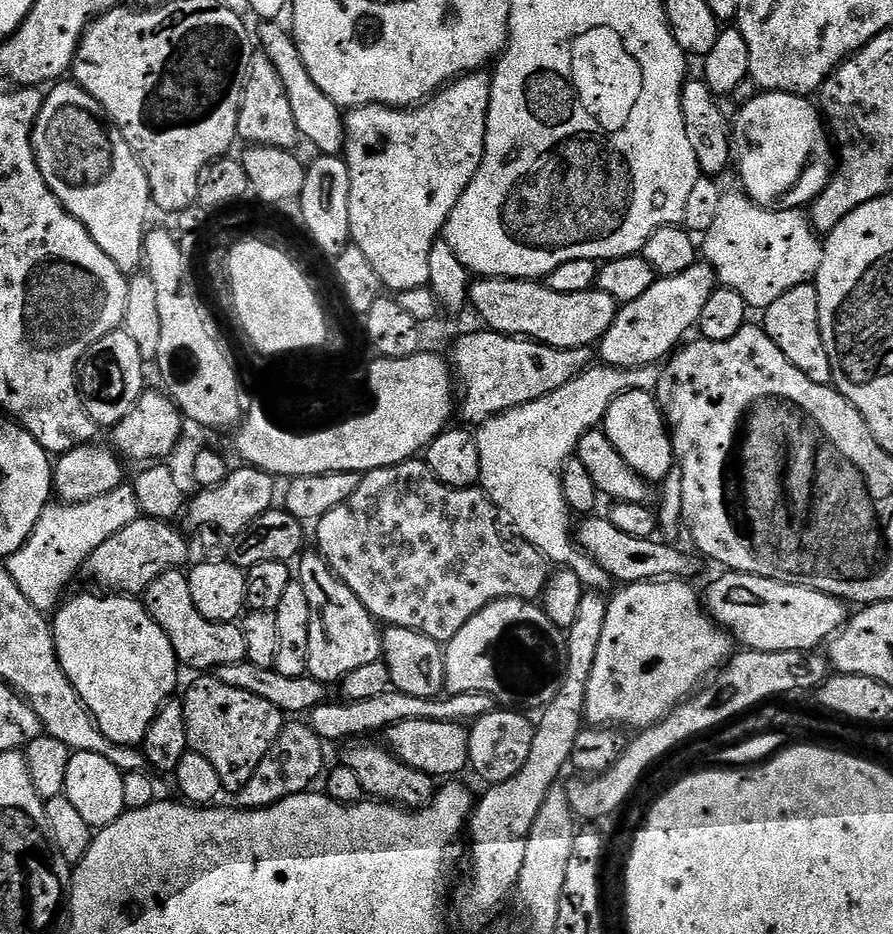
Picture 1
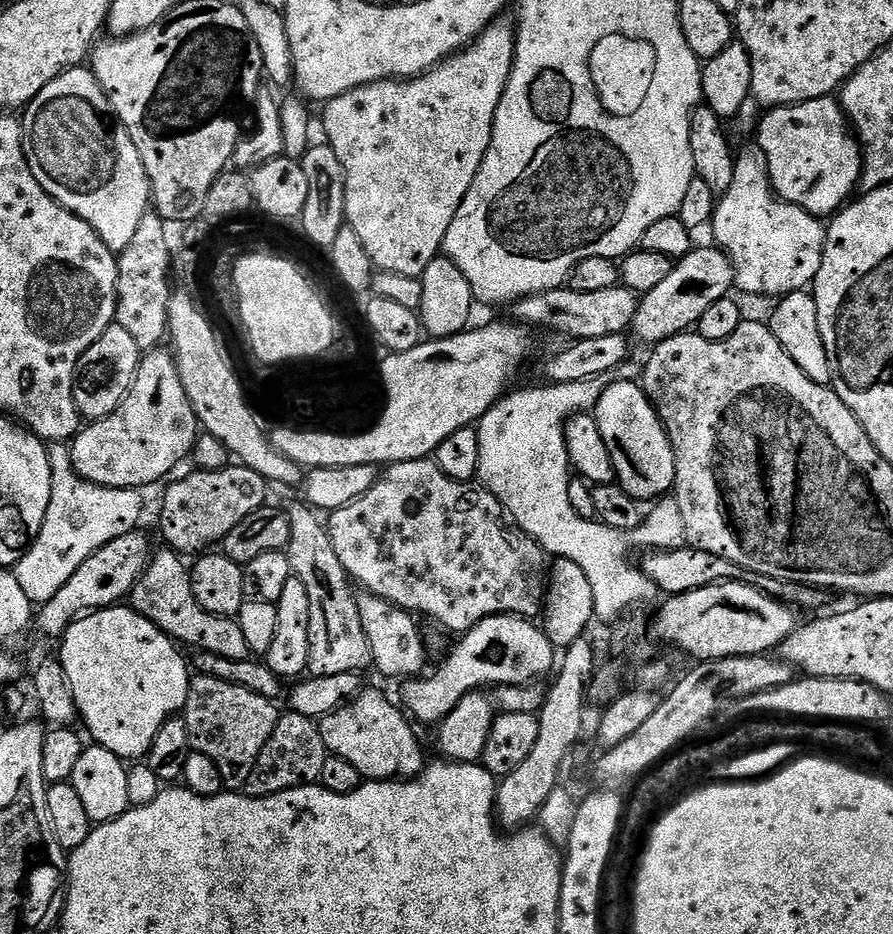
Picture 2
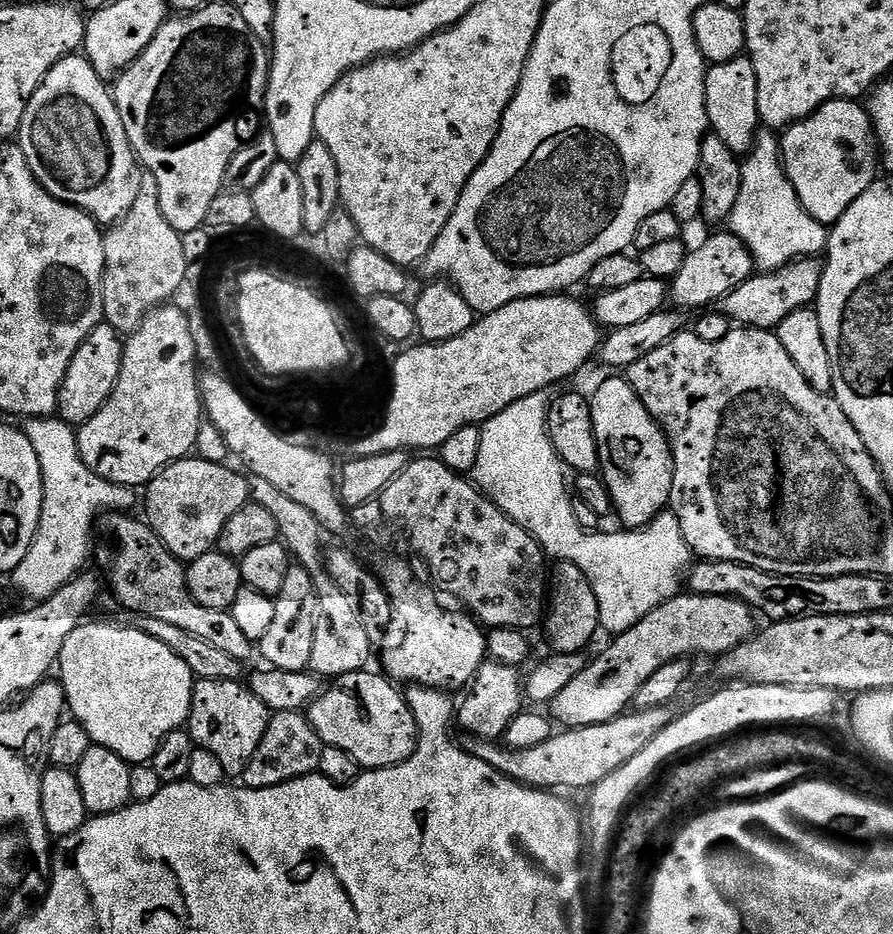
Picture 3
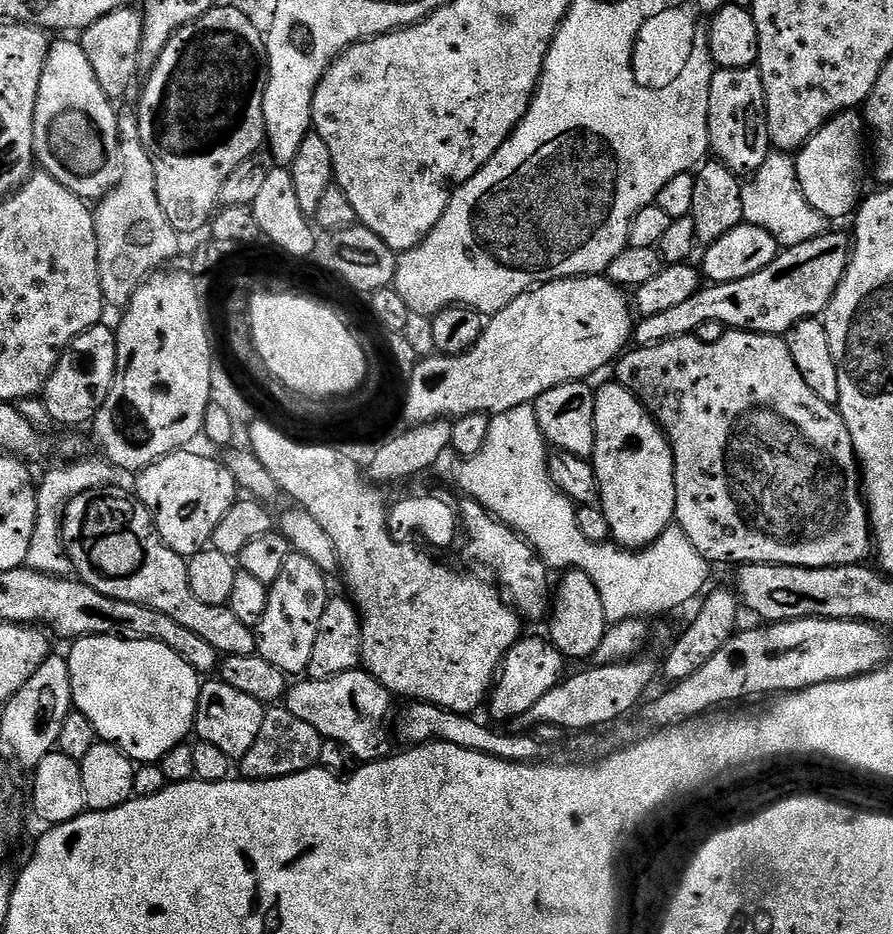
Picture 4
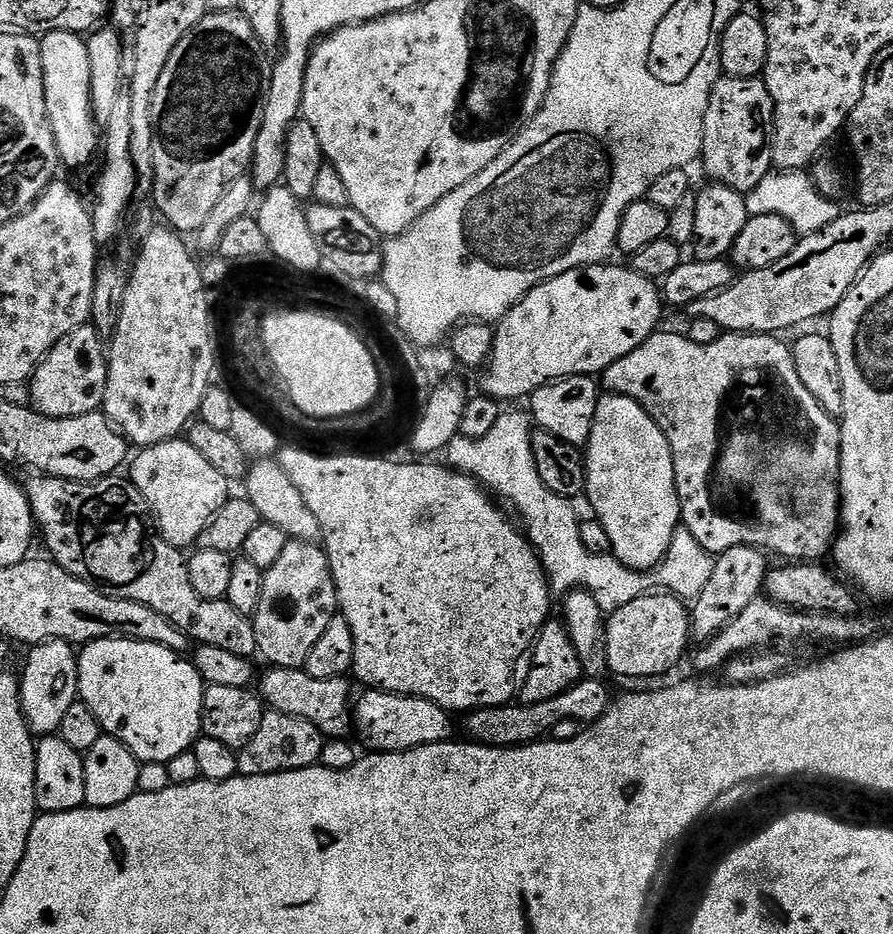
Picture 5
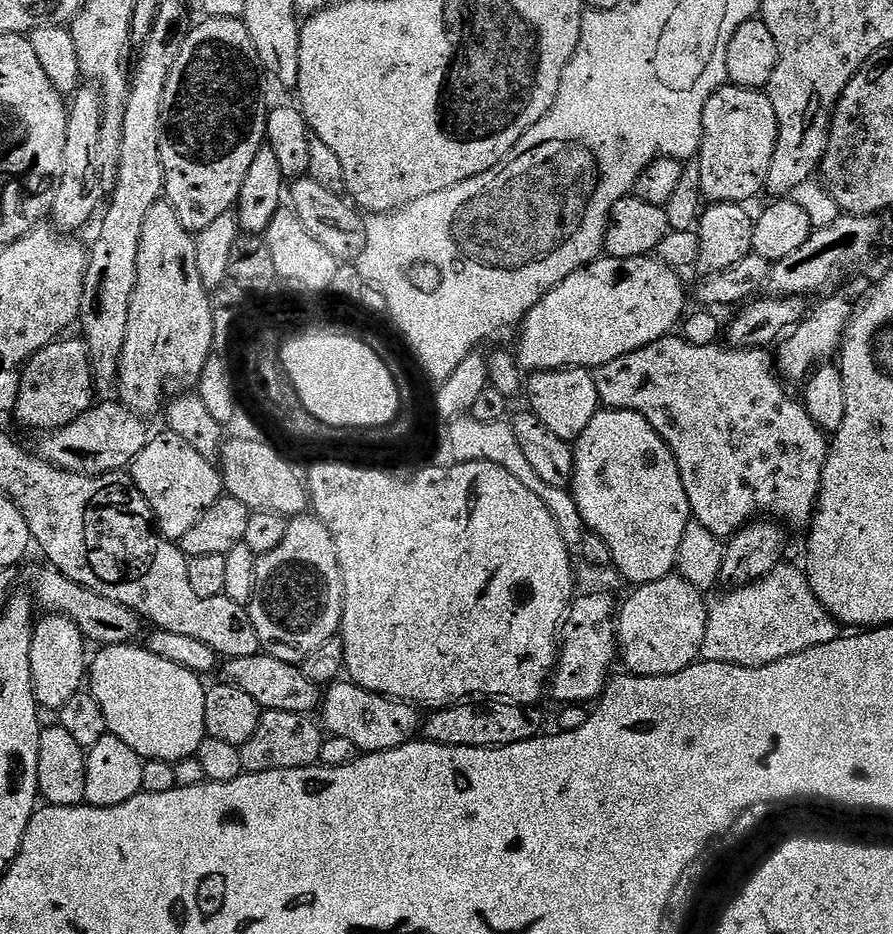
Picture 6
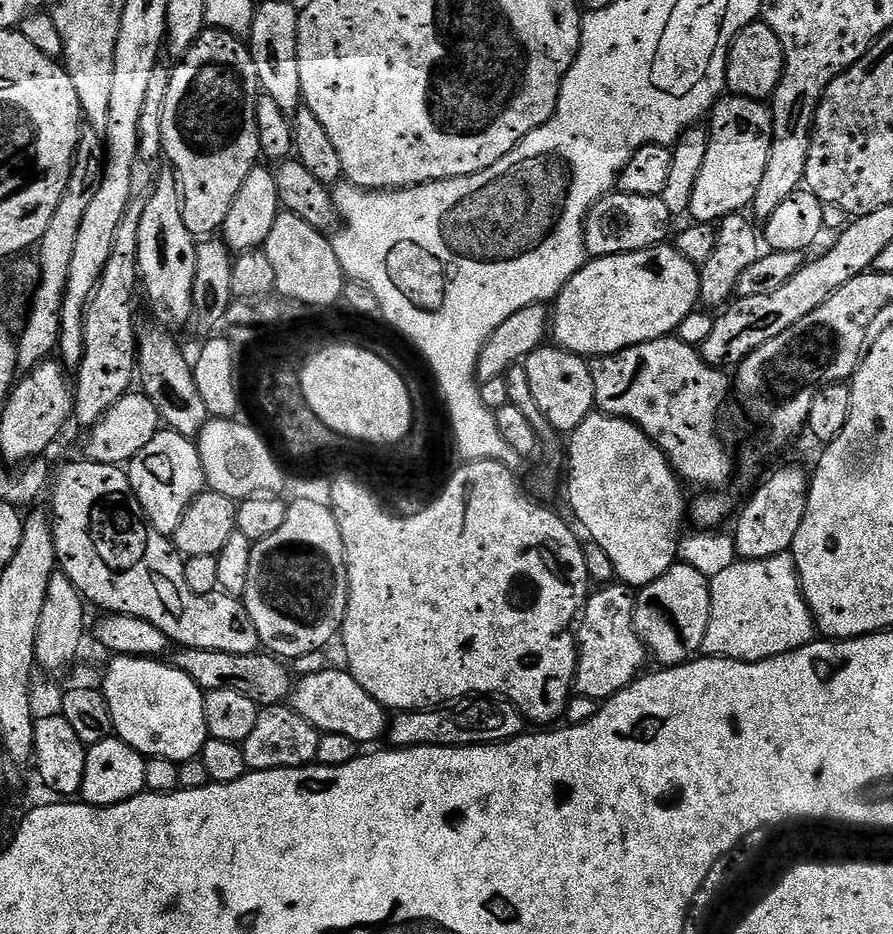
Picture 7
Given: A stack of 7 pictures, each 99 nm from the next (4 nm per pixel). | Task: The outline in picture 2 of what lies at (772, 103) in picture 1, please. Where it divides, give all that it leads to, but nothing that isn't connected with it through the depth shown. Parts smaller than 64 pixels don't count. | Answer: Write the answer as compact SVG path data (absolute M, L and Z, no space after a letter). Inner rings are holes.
M823 96L801 104L787 104L784 108L765 111L760 117L754 139L757 140L755 143L760 149L761 156L764 157L766 175L772 191L788 204L798 206L817 218L828 218L845 207L849 199L848 194L857 189L860 171L863 168L862 149L843 108L832 96Z

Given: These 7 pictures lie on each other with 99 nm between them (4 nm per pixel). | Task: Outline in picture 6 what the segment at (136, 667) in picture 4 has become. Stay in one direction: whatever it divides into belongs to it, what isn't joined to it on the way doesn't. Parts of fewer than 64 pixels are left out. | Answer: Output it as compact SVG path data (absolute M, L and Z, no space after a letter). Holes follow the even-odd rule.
M109 644L101 647L100 652L91 657L90 660L90 691L94 698L98 698L98 706L102 706L102 714L106 714L106 726L109 733L118 738L122 738L122 742L126 742L126 746L130 746L130 750L137 752L141 760L171 760L173 762L186 758L187 756L196 755L198 746L204 741L206 735L204 731L204 694L206 691L201 677L195 676L190 670L186 670L182 666L174 666L174 662L166 662L166 658L158 658L158 654L148 651L144 646L133 646L132 644Z

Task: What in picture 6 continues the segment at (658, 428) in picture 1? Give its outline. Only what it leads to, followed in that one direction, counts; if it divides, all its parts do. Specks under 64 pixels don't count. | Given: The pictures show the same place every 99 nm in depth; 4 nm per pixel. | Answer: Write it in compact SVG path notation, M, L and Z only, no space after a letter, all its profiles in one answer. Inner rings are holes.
M609 408L597 412L594 418L590 418L590 426L586 426L586 430L582 430L579 440L575 441L574 451L576 454L576 476L572 480L571 491L576 497L576 505L578 506L580 516L584 520L585 525L587 525L591 531L597 532L602 538L606 538L606 546L610 546L610 550L612 551L612 563L615 571L619 573L623 579L625 576L625 578L632 583L632 586L658 582L662 578L673 575L680 558L682 534L686 534L686 526L693 519L693 515L690 502L686 498L686 490L682 486L682 478L676 465L676 459L671 448L668 447L668 443L656 433L650 426L650 422L646 422L646 418L642 414L638 414L637 412L623 412L617 408Z

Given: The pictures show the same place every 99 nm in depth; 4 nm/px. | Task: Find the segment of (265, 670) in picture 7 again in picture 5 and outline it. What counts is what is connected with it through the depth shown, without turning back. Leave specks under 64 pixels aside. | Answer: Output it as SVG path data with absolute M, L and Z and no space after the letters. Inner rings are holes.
M303 668L267 669L269 672L259 677L258 695L273 712L294 714L294 718L306 718L306 722L314 722L318 730L326 738L344 738L354 728L354 691L345 677L310 678Z

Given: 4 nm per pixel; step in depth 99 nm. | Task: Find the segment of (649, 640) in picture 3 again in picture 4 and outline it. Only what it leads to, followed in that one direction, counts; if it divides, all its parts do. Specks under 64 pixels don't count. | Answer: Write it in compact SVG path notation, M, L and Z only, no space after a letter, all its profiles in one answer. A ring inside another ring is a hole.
M633 658L622 664L600 667L588 666L585 672L580 672L577 676L569 675L556 684L550 694L542 694L542 699L527 714L519 717L518 724L524 730L549 724L572 733L584 732L587 728L600 728L603 724L612 724L615 720L622 719L632 707L635 709L645 699L644 691L651 686L652 679L658 676L657 661L655 664L652 660L640 659Z

